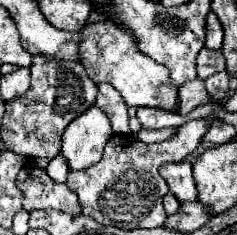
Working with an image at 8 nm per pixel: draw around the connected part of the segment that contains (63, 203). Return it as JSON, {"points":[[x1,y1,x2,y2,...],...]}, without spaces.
{"points":[[22,167,16,177,16,185,24,195,22,207,26,211,56,209,70,215,82,213,76,193,70,191,64,183,54,183,44,169]]}

